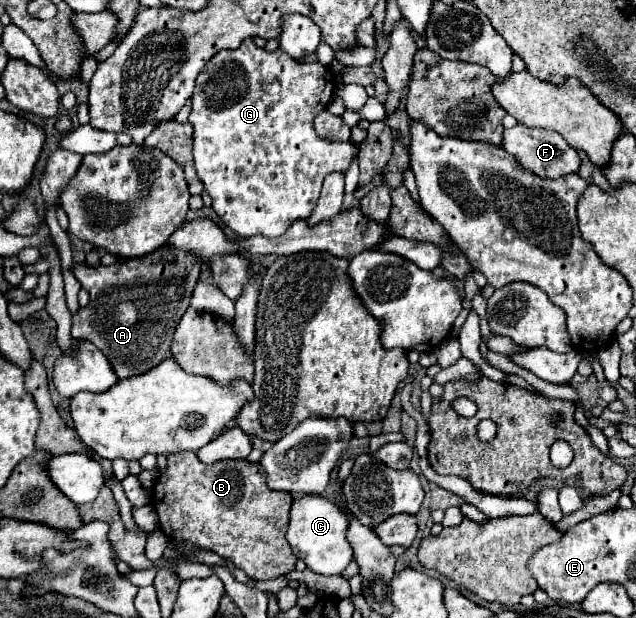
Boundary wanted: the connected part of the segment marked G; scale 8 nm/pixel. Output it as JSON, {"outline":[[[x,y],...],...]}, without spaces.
{"outline":[[[246,38],[236,50],[220,50],[216,56],[210,58],[210,62],[198,74],[196,88],[194,88],[194,94],[192,94],[192,112],[190,112],[190,120],[188,120],[194,128],[192,140],[194,140],[196,172],[198,172],[198,178],[204,182],[204,192],[208,192],[210,198],[212,198],[214,212],[220,216],[224,226],[230,228],[240,238],[252,238],[252,236],[278,238],[278,236],[282,236],[290,228],[292,222],[306,220],[306,216],[310,216],[312,208],[318,202],[324,176],[330,174],[330,172],[346,174],[346,170],[350,168],[352,160],[358,154],[358,146],[354,142],[328,142],[328,140],[320,138],[314,130],[314,118],[316,118],[318,112],[328,108],[328,104],[334,98],[334,88],[336,88],[336,84],[334,84],[334,74],[330,72],[330,68],[326,68],[322,64],[300,64],[300,62],[292,60],[290,56],[286,56],[286,52],[282,52],[280,48],[274,50],[274,52],[268,52],[264,48],[258,48],[252,38]]]}

